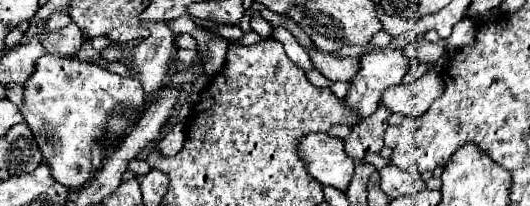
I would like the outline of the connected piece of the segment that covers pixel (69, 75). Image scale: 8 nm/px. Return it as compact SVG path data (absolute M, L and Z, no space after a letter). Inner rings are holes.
M44 54L36 60L34 74L24 82L24 104L18 108L36 138L42 152L42 164L50 166L52 178L70 190L80 190L92 180L92 148L96 144L116 148L108 136L110 116L122 112L124 108L134 108L134 120L138 122L144 102L144 88L140 80L132 76L124 78L112 74L98 64L76 60L74 56Z

